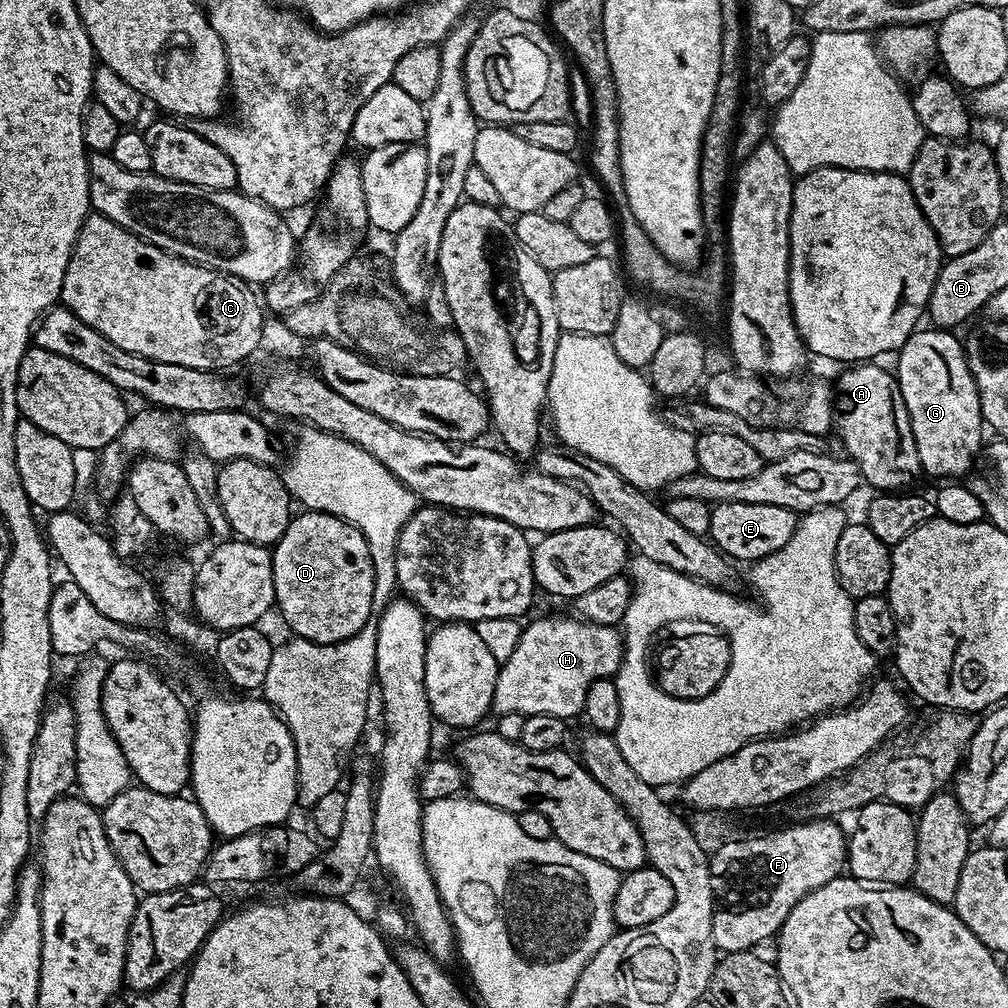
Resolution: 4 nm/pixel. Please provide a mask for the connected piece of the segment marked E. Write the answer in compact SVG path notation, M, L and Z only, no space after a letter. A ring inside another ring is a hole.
M726 502L712 508L708 536L725 556L733 561L759 562L770 554L782 550L786 542L796 533L797 513L786 510L786 506L758 506L755 502Z

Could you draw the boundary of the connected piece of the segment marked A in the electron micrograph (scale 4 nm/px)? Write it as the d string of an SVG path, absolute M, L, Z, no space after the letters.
M856 362L841 374L837 380L834 380L834 428L840 436L844 439L843 451L853 460L858 467L860 467L860 474L865 485L873 484L876 490L881 493L885 492L900 492L912 486L912 483L916 480L916 475L921 475L922 469L920 467L920 459L918 458L918 446L914 442L914 430L910 426L910 418L908 417L908 411L906 410L906 402L902 398L900 393L900 384L896 381L895 375L891 371L888 372L884 368L879 368L879 363L876 362Z

